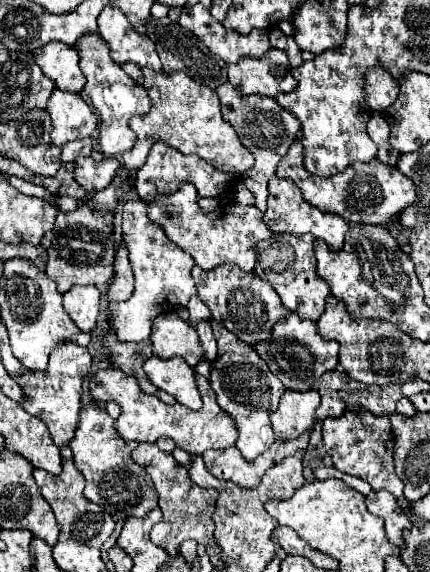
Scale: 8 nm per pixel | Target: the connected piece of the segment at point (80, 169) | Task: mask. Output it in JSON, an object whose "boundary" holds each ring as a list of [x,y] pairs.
{"boundary":[[[78,158],[74,162],[74,180],[86,192],[98,192],[112,182],[118,166],[120,162],[116,158],[104,158],[102,162],[96,162],[92,158]]]}

